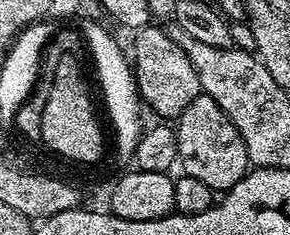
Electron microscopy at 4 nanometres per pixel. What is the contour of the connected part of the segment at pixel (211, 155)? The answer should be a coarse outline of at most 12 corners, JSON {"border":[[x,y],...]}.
{"border":[[201,93],[176,120],[182,174],[215,192],[251,169],[236,124]]}

